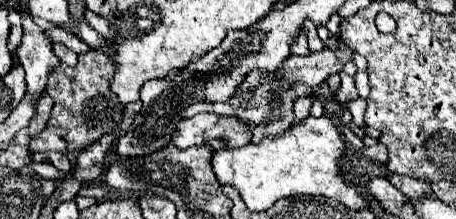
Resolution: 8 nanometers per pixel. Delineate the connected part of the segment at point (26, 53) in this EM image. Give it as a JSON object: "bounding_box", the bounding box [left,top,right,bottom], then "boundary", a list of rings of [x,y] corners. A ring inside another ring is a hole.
{"bounding_box":[16,16,58,96],"boundary":[[[24,16],[22,24],[22,46],[18,48],[16,56],[26,70],[26,94],[40,96],[48,84],[50,72],[58,66],[58,58],[52,52],[52,42],[46,34]]]}

